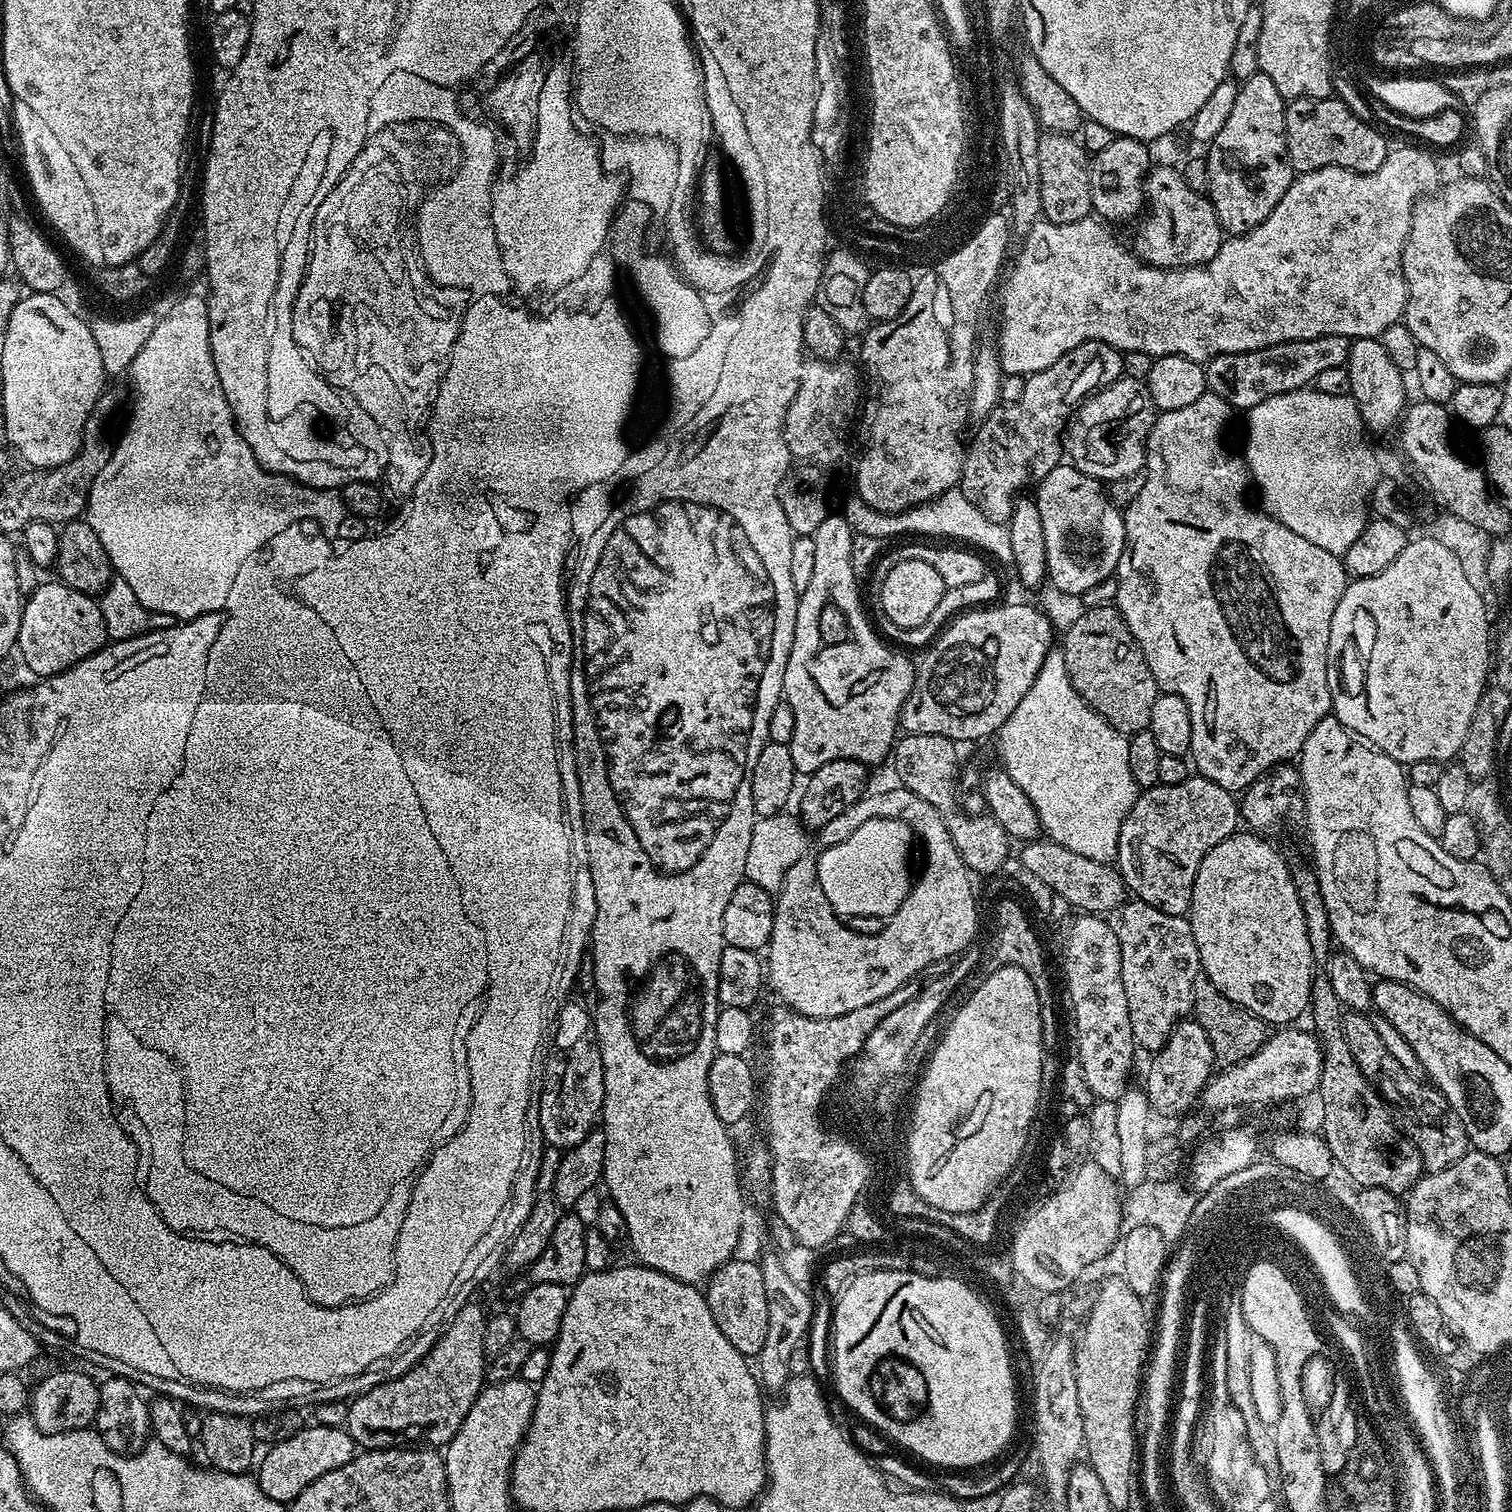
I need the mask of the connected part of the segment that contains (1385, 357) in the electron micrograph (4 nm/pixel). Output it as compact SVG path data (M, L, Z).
M1376 338L1370 340L1353 339L1348 345L1346 367L1350 374L1350 395L1360 412L1360 421L1364 423L1365 429L1372 433L1384 432L1392 423L1393 427L1406 408L1406 403L1404 404L1404 380L1406 380L1406 376L1405 373L1398 370L1398 366L1394 366L1394 362L1390 362L1390 354L1386 354L1386 346L1382 346L1379 339Z

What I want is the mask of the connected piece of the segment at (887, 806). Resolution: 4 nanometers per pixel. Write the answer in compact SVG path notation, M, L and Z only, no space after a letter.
M903 786L888 788L885 792L872 792L861 796L854 806L846 806L842 814L838 814L826 826L818 829L821 845L827 846L846 842L860 826L870 819L900 819L912 828L918 840L924 843L924 852L928 861L924 869L915 877L908 892L908 897L901 904L901 908L892 916L887 917L884 929L874 936L862 936L847 928L826 894L819 884L817 861L807 854L791 861L784 871L784 881L774 896L776 913L774 914L774 930L766 949L766 980L774 991L780 995L779 1003L787 1006L791 1011L803 1016L814 1018L834 1018L838 1014L850 1014L850 1010L858 1010L858 1006L870 1006L870 1002L878 1002L878 998L886 998L886 994L894 994L898 986L909 983L923 968L944 960L947 956L956 958L976 939L976 923L980 916L976 913L976 892L972 889L973 877L970 875L959 850L950 838L948 822L944 815L926 798L918 798Z

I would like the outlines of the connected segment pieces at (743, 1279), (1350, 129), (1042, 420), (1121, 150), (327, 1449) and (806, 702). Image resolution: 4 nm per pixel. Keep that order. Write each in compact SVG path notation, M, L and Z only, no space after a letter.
M733 1258L712 1273L706 1281L706 1295L710 1314L718 1322L718 1330L730 1338L730 1346L749 1358L759 1357L762 1345L766 1342L768 1325L768 1303L766 1302L766 1285L762 1283L762 1270L753 1260Z
M1302 98L1287 101L1284 110L1284 129L1288 161L1292 164L1293 173L1313 172L1319 168L1377 172L1382 162L1386 162L1390 144L1384 141L1385 133L1369 123L1363 115L1360 117L1351 106L1351 103L1340 98Z
M1087 340L1074 350L1062 354L1054 366L1046 366L1046 370L1033 372L1023 381L1024 389L1013 404L1001 403L991 414L978 424L976 437L972 444L967 445L964 467L960 470L959 491L966 494L968 501L990 522L1007 525L1015 510L1016 501L1021 494L1027 493L1027 488L1039 485L1040 481L1050 474L1062 462L1060 447L1064 444L1064 427L1068 419L1077 415L1078 409L1090 396L1096 395L1102 388L1109 388L1115 380L1124 376L1124 358L1119 348L1110 346L1101 340Z
M1121 136L1110 142L1106 150L1098 150L1091 157L1088 173L1092 212L1101 221L1132 219L1135 221L1145 211L1144 181L1150 171L1148 148L1149 145L1143 140L1131 140L1129 136Z
M305 1426L298 1434L286 1438L282 1442L271 1445L267 1449L264 1461L259 1461L258 1479L262 1486L262 1494L274 1498L285 1506L292 1503L322 1474L330 1474L330 1470L338 1470L338 1466L346 1466L352 1457L357 1455L358 1446L352 1436L343 1428L311 1428Z
M829 514L825 521L818 526L816 532L811 535L815 543L814 571L811 573L810 583L807 584L806 590L800 593L798 622L794 626L794 646L790 650L790 658L786 662L786 678L784 679L784 700L790 706L790 710L794 710L794 738L787 746L790 750L790 758L794 758L796 771L800 774L817 772L822 766L826 766L826 762L834 762L835 760L857 760L869 766L880 764L883 760L885 763L889 759L890 753L893 751L898 739L900 718L906 705L909 703L910 697L913 695L916 683L917 665L913 661L911 664L904 657L907 655L903 651L897 650L895 647L885 643L878 635L874 624L872 628L867 614L864 613L864 604L860 601L859 586L861 585L854 576L850 560L853 535L854 533L851 526L848 525L848 520L842 514L836 514L836 516L835 514Z

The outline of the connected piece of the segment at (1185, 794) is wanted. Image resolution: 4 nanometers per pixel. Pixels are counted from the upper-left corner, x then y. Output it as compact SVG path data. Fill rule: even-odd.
M1199 774L1189 775L1177 785L1156 784L1153 788L1143 789L1137 795L1134 806L1126 814L1120 831L1120 841L1116 851L1116 860L1125 889L1135 899L1146 902L1166 914L1183 916L1192 907L1192 891L1194 878L1198 874L1198 866L1202 866L1202 858L1218 842L1231 836L1238 828L1238 800L1233 793L1222 786L1210 782Z

